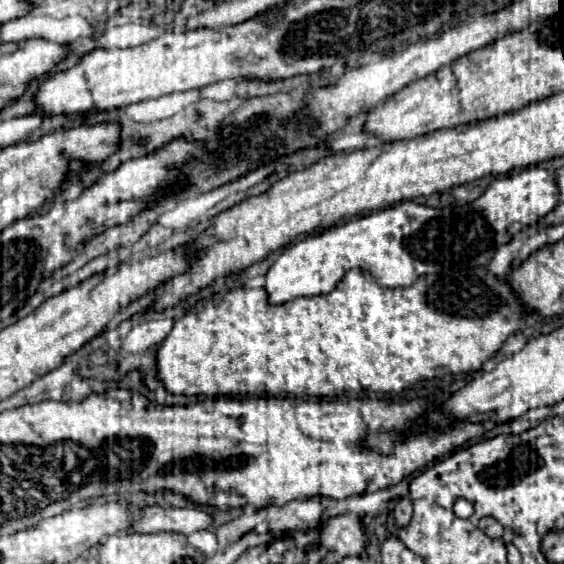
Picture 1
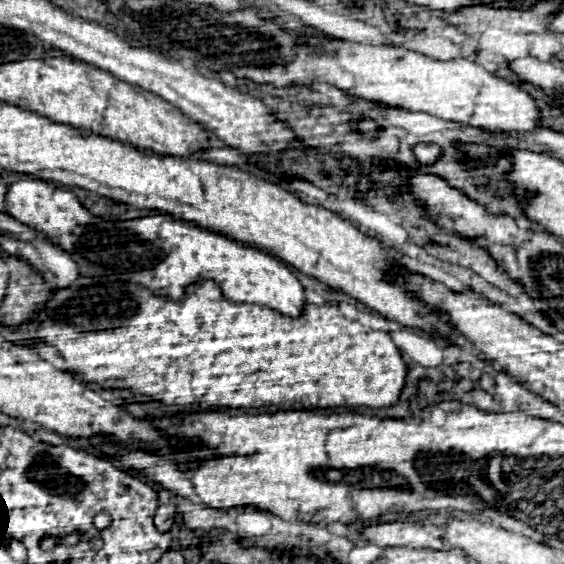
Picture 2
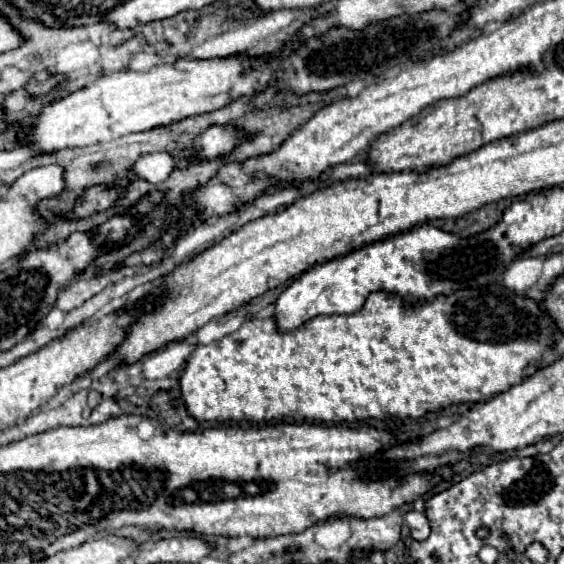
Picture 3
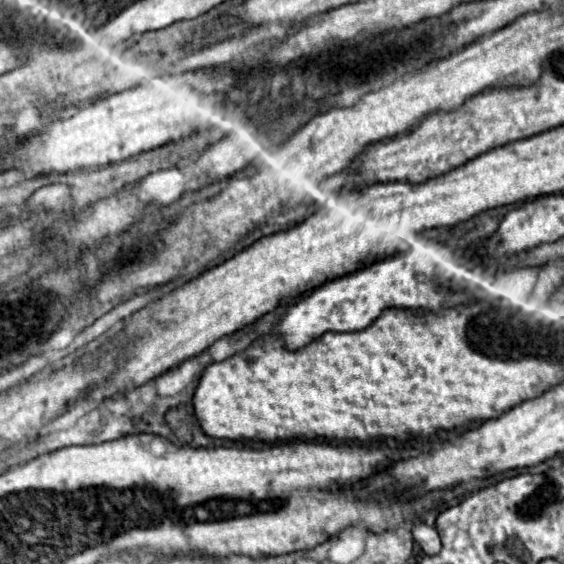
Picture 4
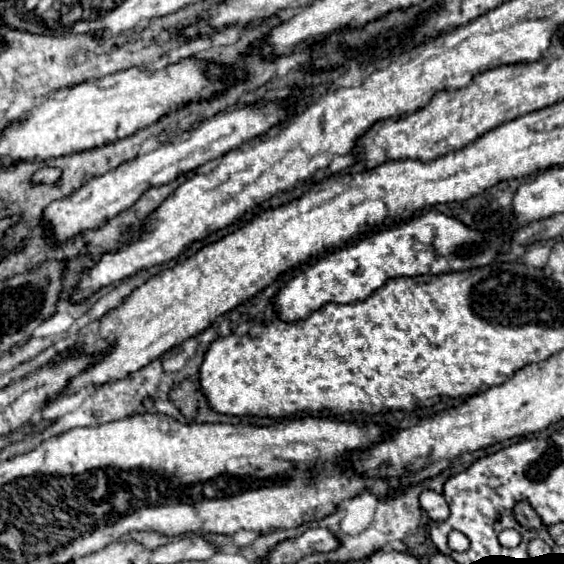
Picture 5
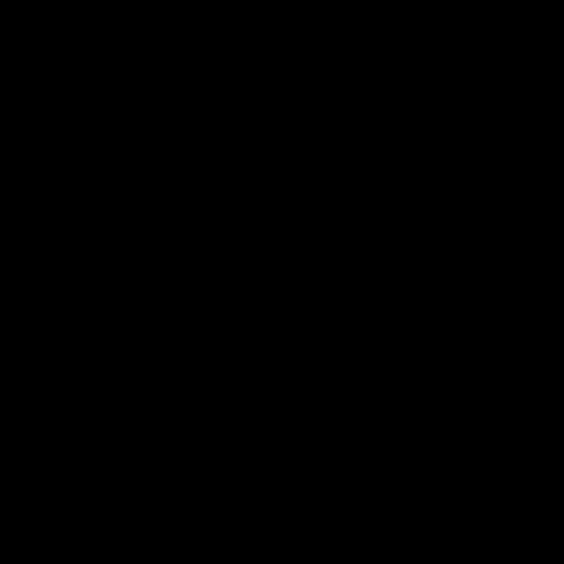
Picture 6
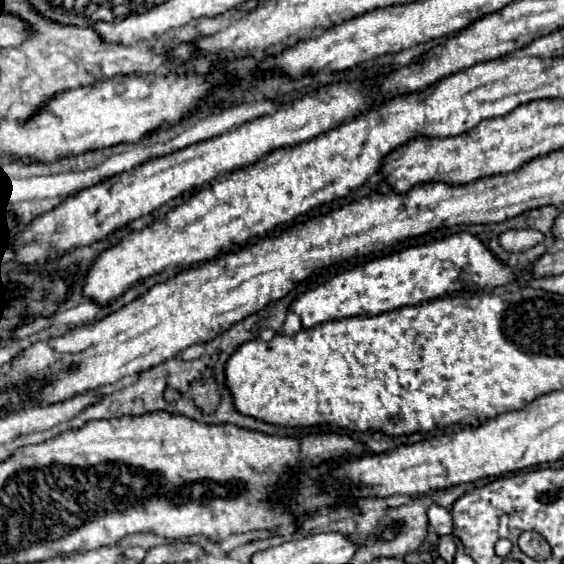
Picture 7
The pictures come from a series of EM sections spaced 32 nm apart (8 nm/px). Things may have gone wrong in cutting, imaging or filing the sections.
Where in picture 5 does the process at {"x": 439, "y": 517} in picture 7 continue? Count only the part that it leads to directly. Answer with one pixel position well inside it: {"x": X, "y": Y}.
{"x": 433, "y": 502}

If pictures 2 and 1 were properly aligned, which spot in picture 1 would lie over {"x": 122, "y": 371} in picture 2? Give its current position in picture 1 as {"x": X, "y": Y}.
{"x": 443, "y": 360}

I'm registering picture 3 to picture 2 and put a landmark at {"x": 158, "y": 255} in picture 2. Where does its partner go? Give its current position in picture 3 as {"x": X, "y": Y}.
{"x": 424, "y": 266}

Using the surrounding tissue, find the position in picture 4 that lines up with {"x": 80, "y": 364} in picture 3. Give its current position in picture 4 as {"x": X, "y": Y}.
{"x": 91, "y": 382}

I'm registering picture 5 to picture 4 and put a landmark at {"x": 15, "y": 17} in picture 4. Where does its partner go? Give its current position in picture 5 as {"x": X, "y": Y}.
{"x": 5, "y": 2}

